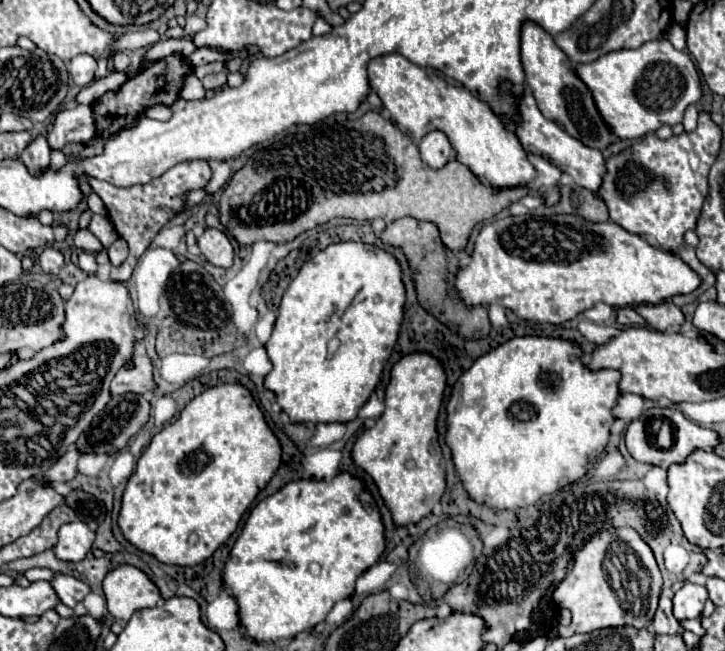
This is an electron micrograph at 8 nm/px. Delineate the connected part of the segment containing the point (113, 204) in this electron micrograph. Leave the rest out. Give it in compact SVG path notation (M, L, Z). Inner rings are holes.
M190 161L190 163L178 163L174 165L170 171L162 173L158 179L152 179L148 185L134 185L128 189L122 187L114 187L110 183L102 183L98 179L88 179L92 191L104 201L106 209L108 209L108 219L112 221L116 233L128 243L130 247L130 255L128 259L120 265L114 267L110 273L112 281L128 281L140 255L148 249L148 245L152 243L152 239L156 237L156 233L170 221L174 219L178 213L182 213L186 209L186 201L188 201L188 193L194 189L204 187L212 177L212 171L208 167L208 163L202 161Z

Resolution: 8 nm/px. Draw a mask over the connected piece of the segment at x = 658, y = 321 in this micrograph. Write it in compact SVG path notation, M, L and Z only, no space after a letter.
M664 301L658 305L638 305L634 309L658 331L666 331L668 327L680 327L684 323L684 313L672 301Z

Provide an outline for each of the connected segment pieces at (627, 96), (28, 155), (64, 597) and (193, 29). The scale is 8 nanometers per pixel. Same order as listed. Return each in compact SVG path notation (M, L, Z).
M668 39L648 41L630 51L610 51L594 63L578 65L574 73L590 89L594 105L602 119L606 119L610 133L620 139L638 139L666 123L680 123L684 109L702 95L700 77L692 59L684 51L676 51Z
M36 137L28 147L26 151L20 155L22 163L26 163L28 171L38 177L42 175L42 171L46 171L48 163L50 163L50 147L48 147L48 141L44 137Z
M56 575L52 579L52 585L60 601L68 607L76 607L76 603L80 603L90 593L90 587L72 575Z
M190 15L188 19L186 19L186 27L184 27L184 31L190 35L190 37L194 37L198 31L202 31L206 27L206 19L202 19L202 17L198 17L198 15Z

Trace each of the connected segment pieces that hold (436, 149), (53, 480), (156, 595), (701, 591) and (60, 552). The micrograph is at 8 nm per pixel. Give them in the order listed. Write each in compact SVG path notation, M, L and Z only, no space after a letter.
M438 129L426 133L418 147L420 147L422 161L434 169L442 167L446 161L450 161L454 157L454 149L452 149L448 137Z
M70 447L66 451L64 457L60 457L60 461L50 469L46 471L42 477L50 483L50 485L58 485L60 481L70 481L76 477L76 465L78 465L78 459L82 457L82 451L78 451L76 447Z
M120 565L106 575L104 595L108 611L122 621L128 621L138 609L156 607L160 601L160 589L154 581L132 565Z
M684 583L680 591L676 591L672 603L674 603L674 617L678 621L684 619L698 619L704 603L708 599L708 591L702 585L694 585L694 583Z
M72 521L60 527L54 553L62 561L82 561L94 543L96 533L84 521Z

